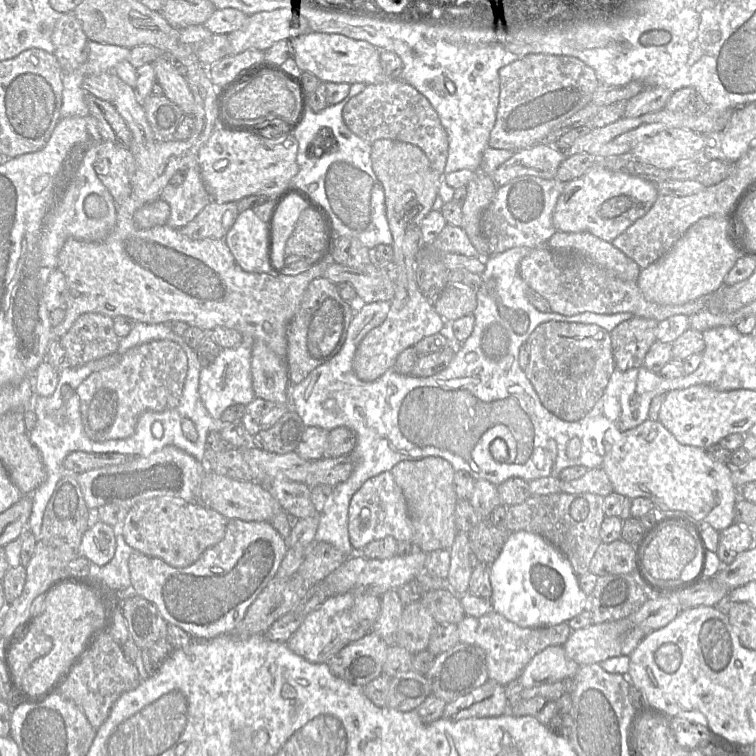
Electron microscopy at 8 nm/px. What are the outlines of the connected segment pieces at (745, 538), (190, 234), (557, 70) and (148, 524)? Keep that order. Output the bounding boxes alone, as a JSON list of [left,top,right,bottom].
[[717,523,754,565],[180,200,238,239],[488,54,600,153],[122,497,228,566]]

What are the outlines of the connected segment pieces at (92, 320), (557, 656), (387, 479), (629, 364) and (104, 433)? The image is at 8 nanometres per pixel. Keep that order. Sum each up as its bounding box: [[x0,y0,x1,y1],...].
[[59,312,120,368],[518,646,580,688],[348,471,414,551],[611,316,660,371],[78,340,188,442]]

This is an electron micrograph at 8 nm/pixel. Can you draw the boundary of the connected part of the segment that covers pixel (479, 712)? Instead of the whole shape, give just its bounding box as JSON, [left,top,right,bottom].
[441,680,508,721]

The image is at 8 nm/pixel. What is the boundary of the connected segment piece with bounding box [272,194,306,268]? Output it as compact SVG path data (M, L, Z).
M294 194L288 196L278 207L272 223L272 260L275 267L284 268L295 261L290 255L285 257L285 246L305 209L305 202Z

